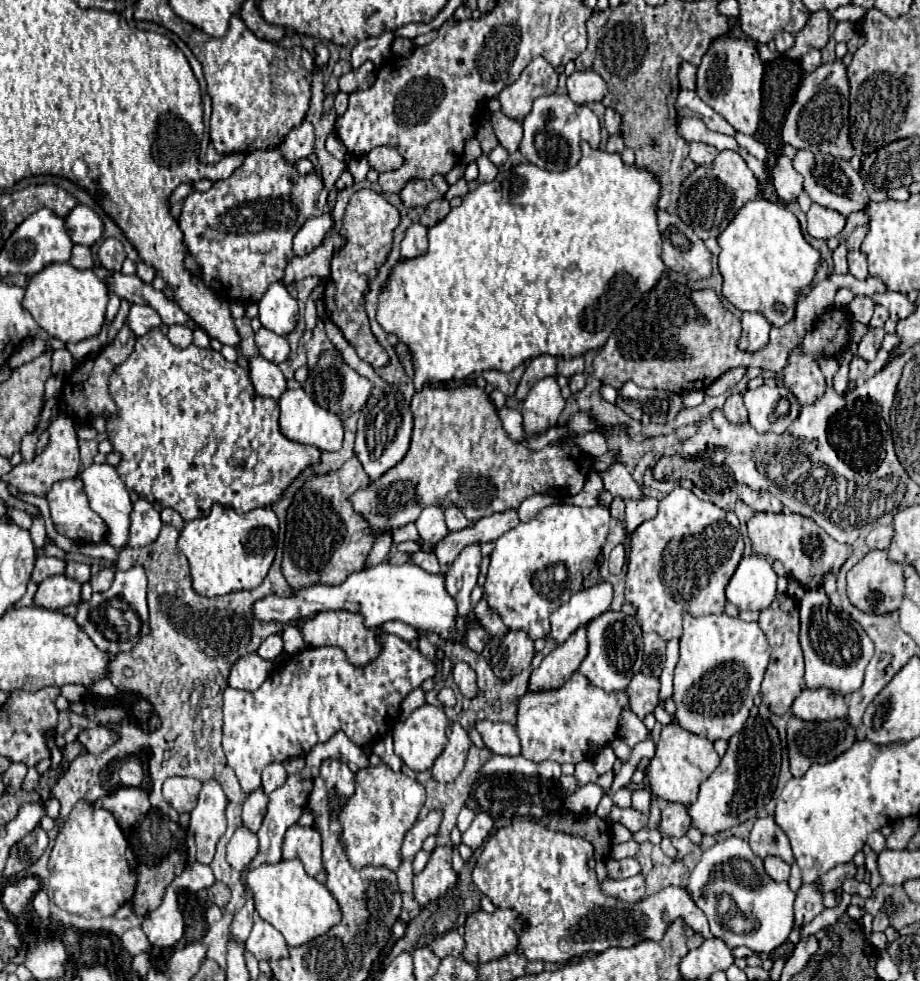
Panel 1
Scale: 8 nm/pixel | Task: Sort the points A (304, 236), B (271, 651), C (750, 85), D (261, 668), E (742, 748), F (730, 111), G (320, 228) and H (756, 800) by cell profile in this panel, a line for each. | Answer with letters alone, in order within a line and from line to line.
A G
B
C F
D
E H

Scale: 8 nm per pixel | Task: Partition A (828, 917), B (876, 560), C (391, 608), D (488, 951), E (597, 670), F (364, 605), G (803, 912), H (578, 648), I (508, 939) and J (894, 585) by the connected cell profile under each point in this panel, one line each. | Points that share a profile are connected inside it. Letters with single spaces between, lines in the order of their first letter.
A
B J
C F
D I
E
G
H

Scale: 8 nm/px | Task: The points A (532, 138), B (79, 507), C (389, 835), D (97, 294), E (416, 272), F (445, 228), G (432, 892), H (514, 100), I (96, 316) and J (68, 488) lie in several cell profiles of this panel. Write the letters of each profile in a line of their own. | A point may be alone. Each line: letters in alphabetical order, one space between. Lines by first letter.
A
B J
C
D I
E F
G
H

